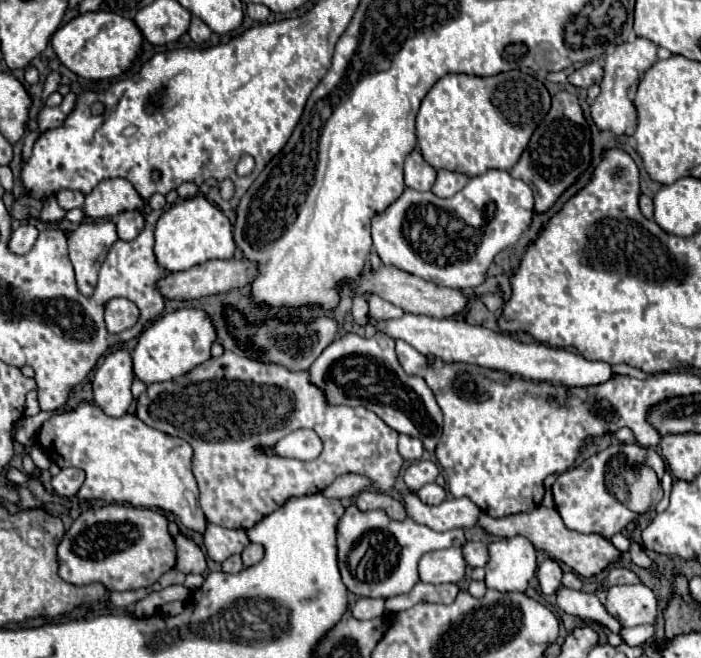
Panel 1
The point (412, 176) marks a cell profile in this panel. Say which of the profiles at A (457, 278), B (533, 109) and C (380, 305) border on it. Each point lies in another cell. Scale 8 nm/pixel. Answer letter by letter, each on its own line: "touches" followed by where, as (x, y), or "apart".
A: touches (418, 190)
B: touches (426, 159)
C: apart

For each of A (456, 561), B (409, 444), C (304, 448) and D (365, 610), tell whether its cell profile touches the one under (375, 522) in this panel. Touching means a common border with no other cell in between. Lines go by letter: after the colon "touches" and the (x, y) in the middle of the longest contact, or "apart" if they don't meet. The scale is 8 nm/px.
A: touches (427, 552)
B: apart
C: apart
D: touches (372, 597)

